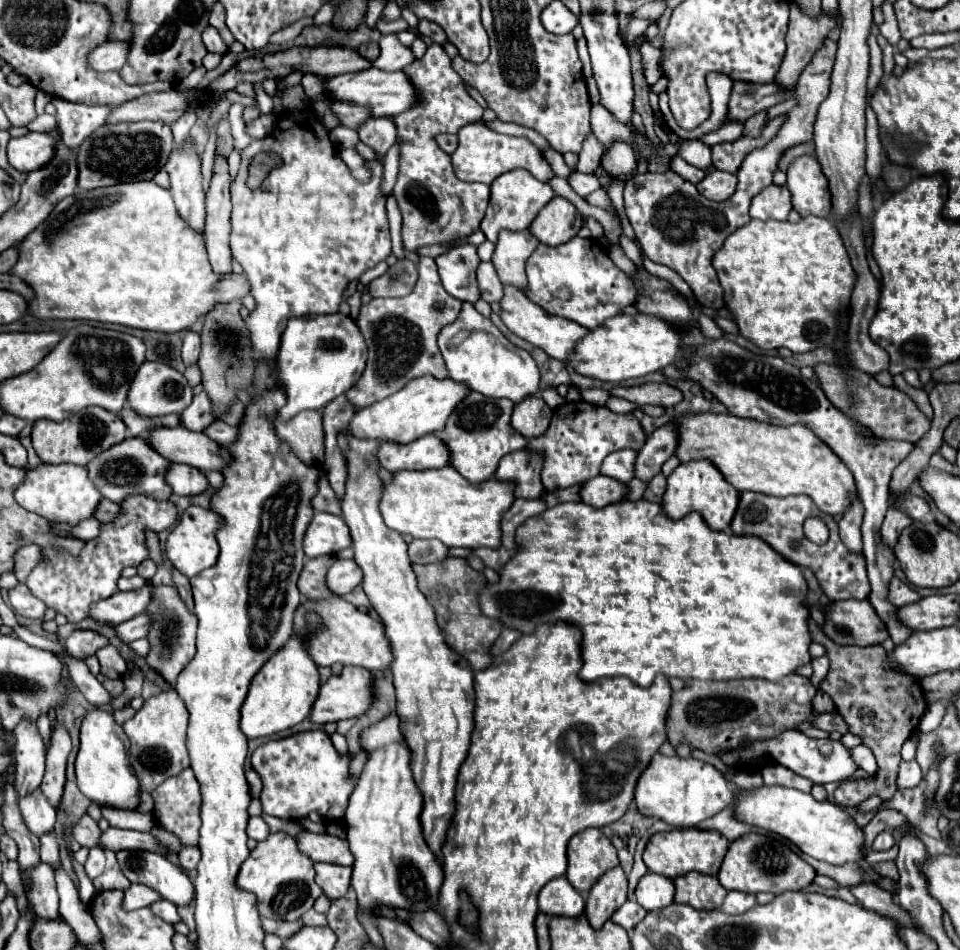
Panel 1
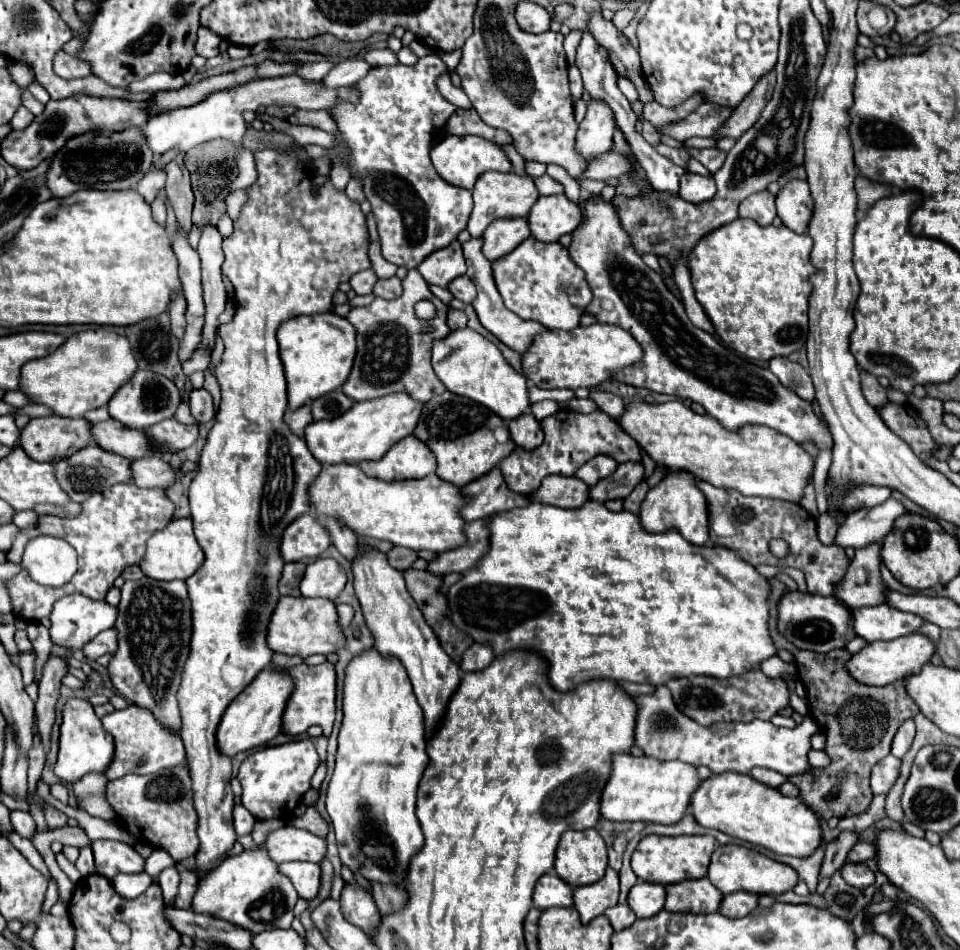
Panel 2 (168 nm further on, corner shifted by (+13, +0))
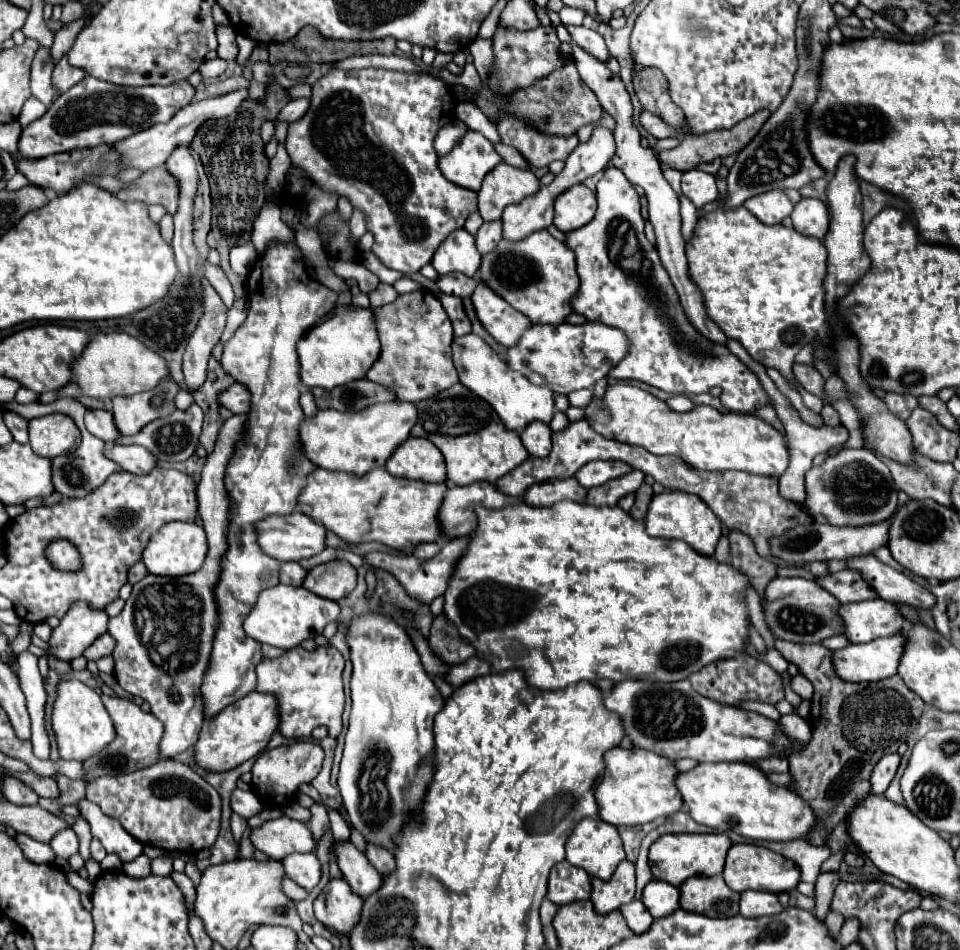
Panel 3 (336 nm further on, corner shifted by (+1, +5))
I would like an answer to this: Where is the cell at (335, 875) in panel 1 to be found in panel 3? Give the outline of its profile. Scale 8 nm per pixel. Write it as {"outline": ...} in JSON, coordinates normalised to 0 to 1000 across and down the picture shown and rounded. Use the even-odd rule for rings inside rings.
{"outline":[[[326,897],[301,899],[301,903],[295,905],[295,914],[297,914],[299,924],[316,933],[320,939],[326,937],[334,926],[334,907]]]}

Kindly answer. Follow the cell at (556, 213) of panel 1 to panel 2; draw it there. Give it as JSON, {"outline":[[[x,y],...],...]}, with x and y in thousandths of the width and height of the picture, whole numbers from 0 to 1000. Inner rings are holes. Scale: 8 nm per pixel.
{"outline":[[[586,203],[561,207],[551,224],[553,247],[561,254],[580,254],[605,235],[605,220]]]}

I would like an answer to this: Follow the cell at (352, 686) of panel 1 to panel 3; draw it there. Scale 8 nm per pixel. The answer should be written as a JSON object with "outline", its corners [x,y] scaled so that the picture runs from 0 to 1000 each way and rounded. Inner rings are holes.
{"outline":[[[309,680],[291,693],[274,693],[268,701],[268,726],[282,728],[291,737],[291,771],[299,777],[320,777],[326,766],[341,764],[343,775],[351,777],[357,768],[355,752],[359,745],[359,728],[357,728],[357,691],[351,682],[332,680],[328,686],[320,686]]]}

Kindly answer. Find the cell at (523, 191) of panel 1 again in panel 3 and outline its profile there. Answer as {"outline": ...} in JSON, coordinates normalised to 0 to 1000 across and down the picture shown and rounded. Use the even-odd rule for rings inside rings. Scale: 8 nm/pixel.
{"outline":[[[530,173],[514,177],[499,200],[499,225],[505,234],[522,232],[522,223],[530,215],[555,206],[564,198],[561,187],[555,179],[541,179]]]}

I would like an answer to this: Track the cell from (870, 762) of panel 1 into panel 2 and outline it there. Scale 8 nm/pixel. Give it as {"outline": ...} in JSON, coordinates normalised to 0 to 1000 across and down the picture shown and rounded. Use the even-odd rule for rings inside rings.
{"outline":[[[845,788],[842,794],[842,801],[848,808],[856,809],[865,803],[865,799],[858,791]]]}

